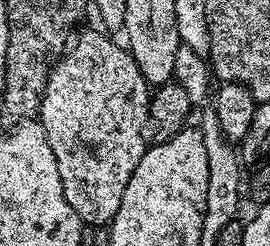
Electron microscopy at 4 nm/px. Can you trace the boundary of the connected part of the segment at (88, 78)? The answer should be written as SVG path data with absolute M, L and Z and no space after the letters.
M87 30L76 42L74 39L66 53L50 67L37 115L45 128L49 148L53 148L57 172L61 172L65 200L91 228L106 227L117 216L117 208L121 208L121 196L125 196L125 188L129 188L129 176L133 176L137 164L141 164L149 145L148 106L151 100L149 83L141 76L130 50L126 45L119 43L118 46L113 39L106 38L111 36L99 30Z

